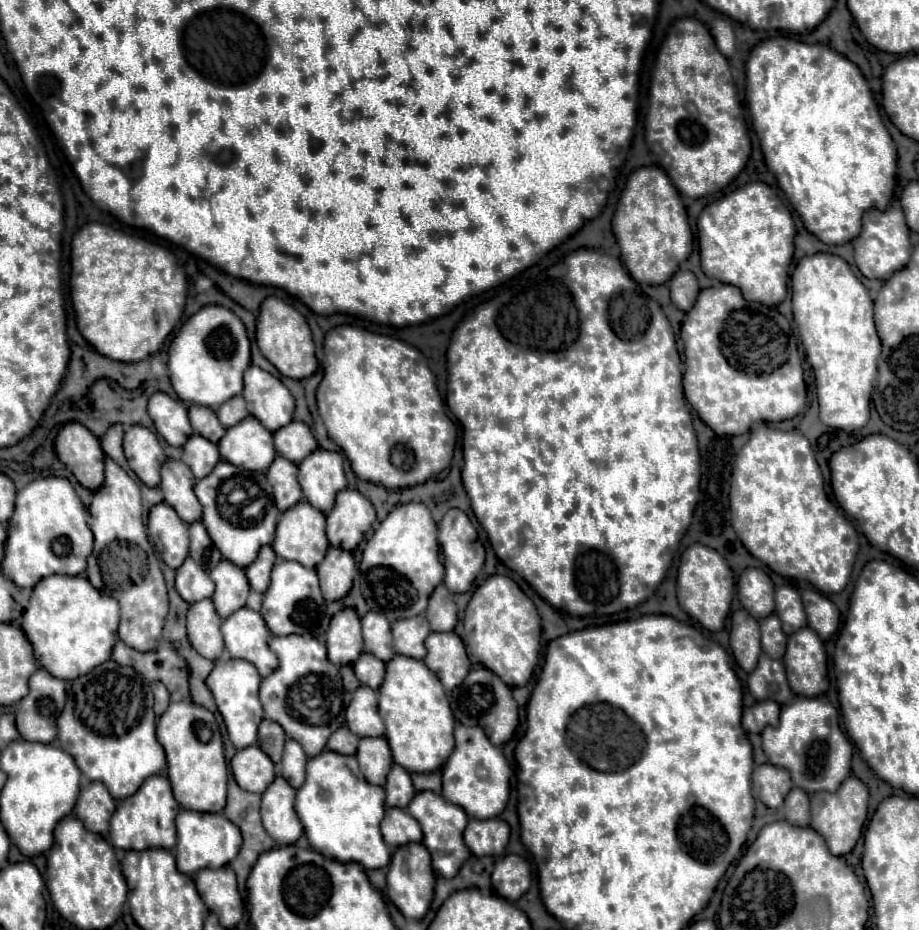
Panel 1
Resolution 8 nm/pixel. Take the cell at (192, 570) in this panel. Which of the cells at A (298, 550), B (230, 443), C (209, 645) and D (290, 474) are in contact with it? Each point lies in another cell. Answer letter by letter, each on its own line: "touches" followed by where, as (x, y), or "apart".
A: apart
B: apart
C: touches (201, 600)
D: apart

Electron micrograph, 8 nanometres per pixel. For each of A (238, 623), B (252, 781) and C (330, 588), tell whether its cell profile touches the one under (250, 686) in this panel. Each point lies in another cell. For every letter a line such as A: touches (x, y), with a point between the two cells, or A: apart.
A: touches (248, 662)
B: touches (246, 746)
C: apart

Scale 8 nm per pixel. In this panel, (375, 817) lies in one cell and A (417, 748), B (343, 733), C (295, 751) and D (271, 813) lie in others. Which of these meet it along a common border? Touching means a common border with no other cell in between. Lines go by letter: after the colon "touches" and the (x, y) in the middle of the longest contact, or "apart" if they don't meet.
A: apart
B: touches (334, 751)
C: touches (304, 773)
D: touches (297, 815)

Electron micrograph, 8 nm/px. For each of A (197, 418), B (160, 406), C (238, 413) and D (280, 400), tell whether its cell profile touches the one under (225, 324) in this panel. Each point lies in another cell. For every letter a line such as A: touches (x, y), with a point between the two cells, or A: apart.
A: touches (202, 406)
B: touches (182, 401)
C: touches (228, 399)
D: touches (244, 378)

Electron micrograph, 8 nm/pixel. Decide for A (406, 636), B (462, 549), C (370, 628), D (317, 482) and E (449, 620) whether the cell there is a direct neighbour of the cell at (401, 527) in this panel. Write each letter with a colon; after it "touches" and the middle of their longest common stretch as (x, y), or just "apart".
A: touches (407, 617)
B: touches (440, 552)
C: touches (382, 614)
D: apart
E: touches (430, 596)

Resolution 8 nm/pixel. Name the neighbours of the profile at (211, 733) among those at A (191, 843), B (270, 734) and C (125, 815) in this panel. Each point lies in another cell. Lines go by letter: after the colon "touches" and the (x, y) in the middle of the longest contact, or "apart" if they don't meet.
A: touches (201, 811)
B: apart
C: touches (172, 791)

